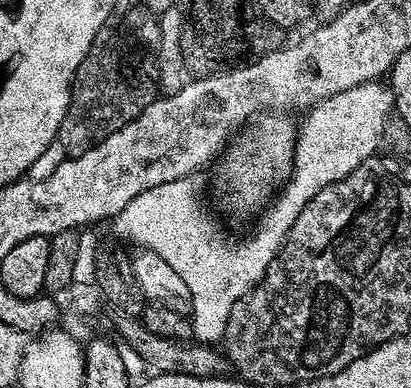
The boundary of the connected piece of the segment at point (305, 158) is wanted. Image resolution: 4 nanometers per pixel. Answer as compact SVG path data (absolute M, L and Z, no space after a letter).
M380 79L350 87L348 91L338 91L338 95L311 106L307 110L308 118L298 129L292 174L278 196L255 218L256 230L245 237L236 238L227 233L219 219L200 202L200 185L195 176L162 183L162 187L150 187L150 191L134 195L114 218L115 236L121 242L132 240L133 246L158 251L158 255L186 279L192 296L193 338L201 343L219 342L234 303L256 288L266 267L270 267L284 245L284 238L290 235L290 227L294 227L294 219L298 219L302 207L326 186L346 179L354 167L379 150L376 148L384 137L384 120L393 109L391 88Z

